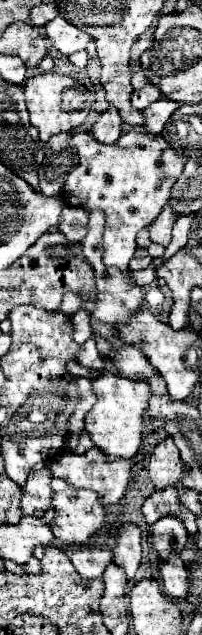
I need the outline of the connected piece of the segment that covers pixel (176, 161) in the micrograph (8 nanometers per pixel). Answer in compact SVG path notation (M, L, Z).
M71 132L69 134L69 146L73 146L79 154L79 168L75 168L63 188L63 198L69 206L83 208L85 212L95 212L103 210L107 218L107 226L103 232L103 264L115 266L121 272L129 270L129 260L133 258L137 244L135 244L135 234L151 224L167 204L171 196L171 188L177 182L177 178L183 172L183 156L179 156L175 150L171 150L171 144L159 134L159 136L149 136L147 132L127 132L121 134L121 138L113 144L99 144L89 132Z

